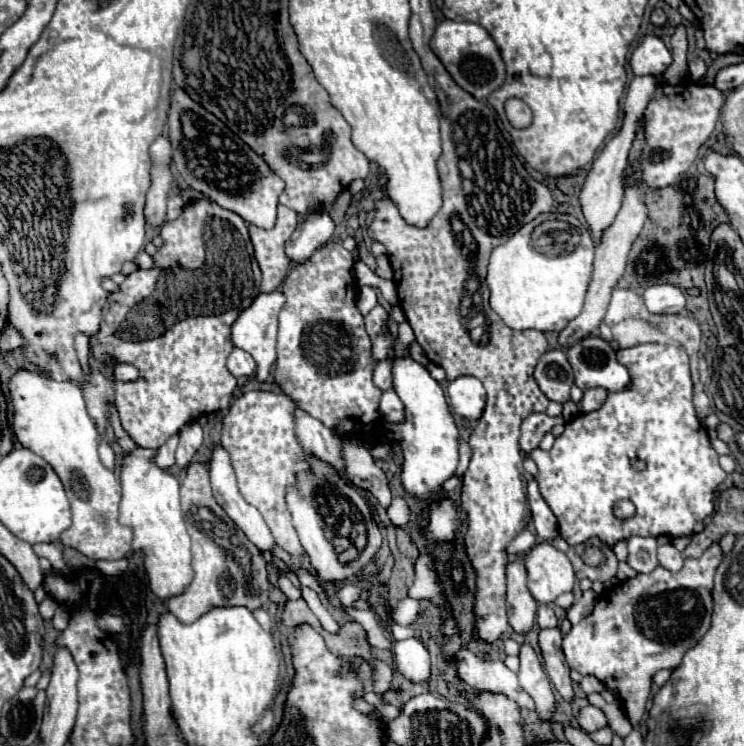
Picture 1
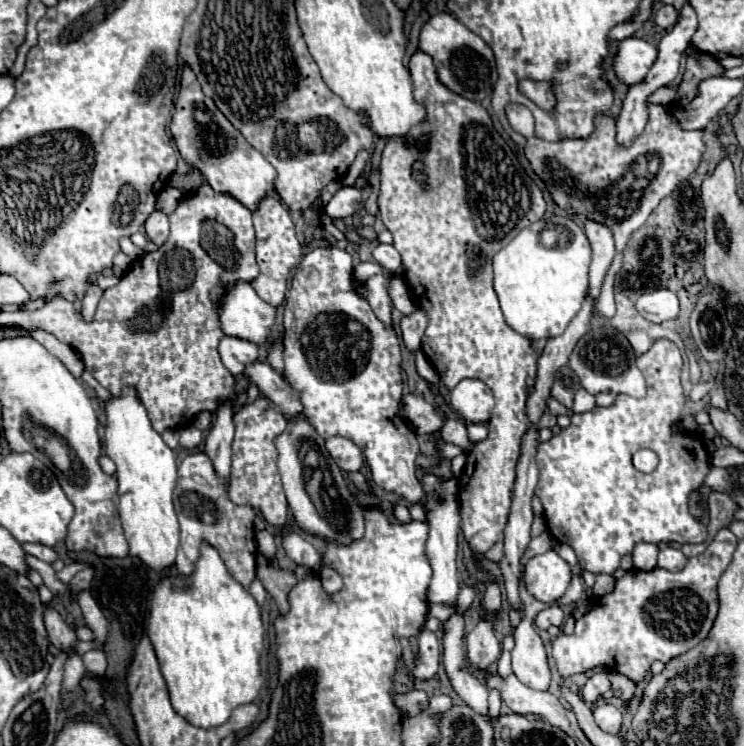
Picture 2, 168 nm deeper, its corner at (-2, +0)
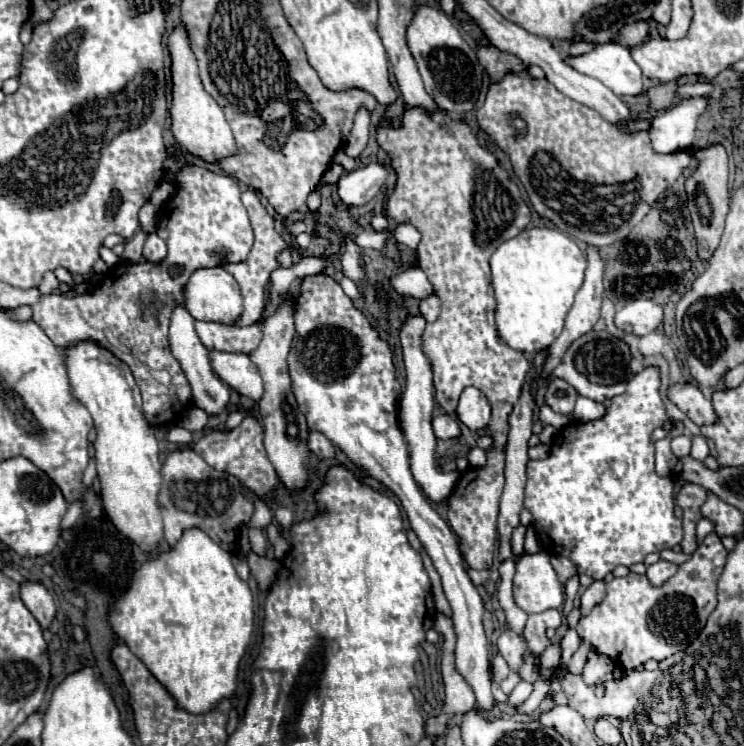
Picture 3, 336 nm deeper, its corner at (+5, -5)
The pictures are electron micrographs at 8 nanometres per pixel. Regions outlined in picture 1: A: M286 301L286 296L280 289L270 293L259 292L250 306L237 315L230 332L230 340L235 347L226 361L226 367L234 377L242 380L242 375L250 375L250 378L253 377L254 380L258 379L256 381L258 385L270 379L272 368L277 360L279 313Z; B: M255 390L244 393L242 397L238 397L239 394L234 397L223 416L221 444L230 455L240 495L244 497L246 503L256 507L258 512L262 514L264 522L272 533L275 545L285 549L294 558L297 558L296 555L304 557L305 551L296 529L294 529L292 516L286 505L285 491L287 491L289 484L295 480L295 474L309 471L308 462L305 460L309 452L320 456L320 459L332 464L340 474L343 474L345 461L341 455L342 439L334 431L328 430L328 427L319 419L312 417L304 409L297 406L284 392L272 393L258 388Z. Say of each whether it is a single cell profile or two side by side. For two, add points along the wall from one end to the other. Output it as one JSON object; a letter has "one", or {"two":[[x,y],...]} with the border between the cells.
{"A":{"two":[[235,346],[245,350],[255,361],[256,369],[253,377]]},"B":{"two":[[296,405],[292,412],[293,431],[300,446],[307,453]]}}

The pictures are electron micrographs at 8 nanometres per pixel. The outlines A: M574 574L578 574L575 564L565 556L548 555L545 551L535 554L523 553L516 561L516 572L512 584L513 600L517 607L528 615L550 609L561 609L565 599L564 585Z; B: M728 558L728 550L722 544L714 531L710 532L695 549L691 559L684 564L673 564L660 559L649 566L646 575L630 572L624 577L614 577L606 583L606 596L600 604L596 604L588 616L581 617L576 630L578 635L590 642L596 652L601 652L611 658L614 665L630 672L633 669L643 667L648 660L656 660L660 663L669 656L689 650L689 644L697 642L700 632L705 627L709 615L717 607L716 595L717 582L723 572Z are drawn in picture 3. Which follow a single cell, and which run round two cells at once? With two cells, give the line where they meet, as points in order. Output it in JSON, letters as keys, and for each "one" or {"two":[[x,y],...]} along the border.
{"A":{"two":[[550,555],[548,558],[550,565],[557,578],[564,584]]},"B":{"two":[[678,565],[676,571],[658,586],[651,584],[646,575]]}}

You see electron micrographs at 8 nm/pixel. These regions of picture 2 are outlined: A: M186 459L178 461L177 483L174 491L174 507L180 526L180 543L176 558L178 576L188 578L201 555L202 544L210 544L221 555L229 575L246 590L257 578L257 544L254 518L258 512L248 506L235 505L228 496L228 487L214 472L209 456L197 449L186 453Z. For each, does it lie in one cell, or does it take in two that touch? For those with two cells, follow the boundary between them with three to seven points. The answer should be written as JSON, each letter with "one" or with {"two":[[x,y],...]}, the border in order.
{"A":"one"}

